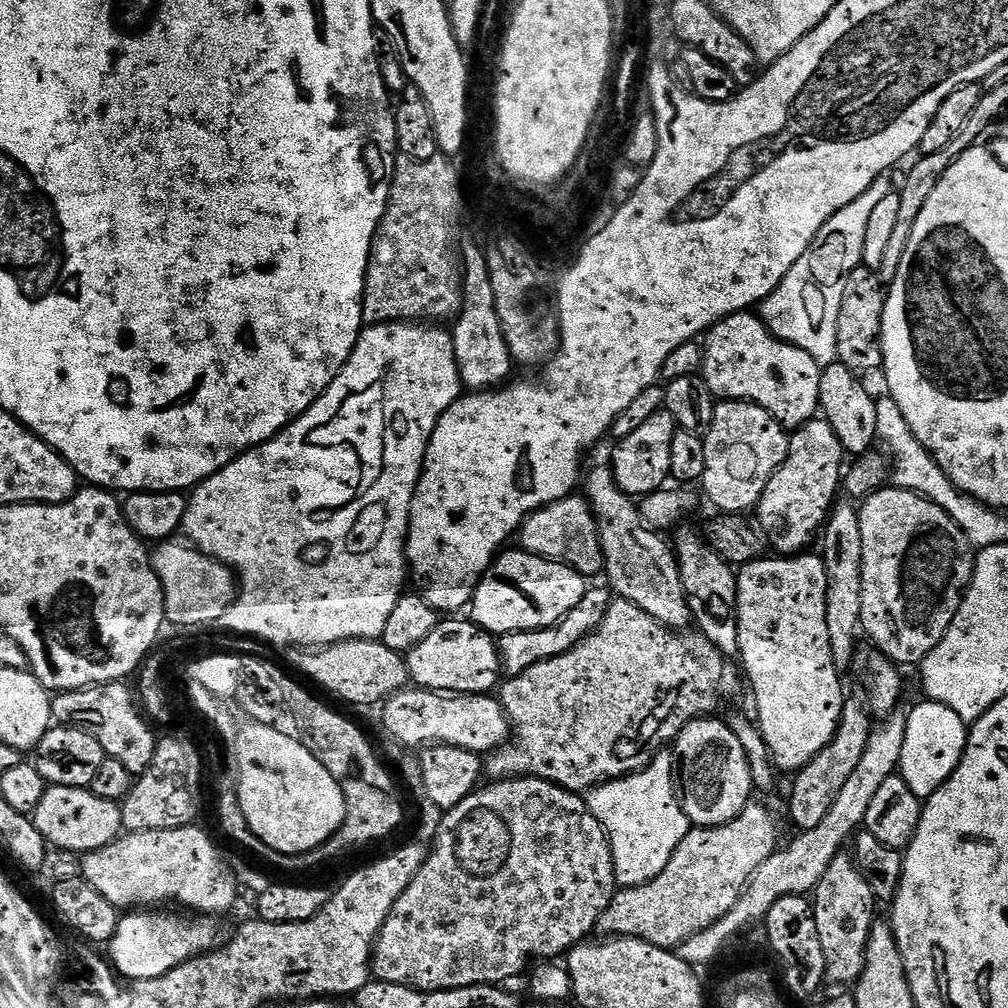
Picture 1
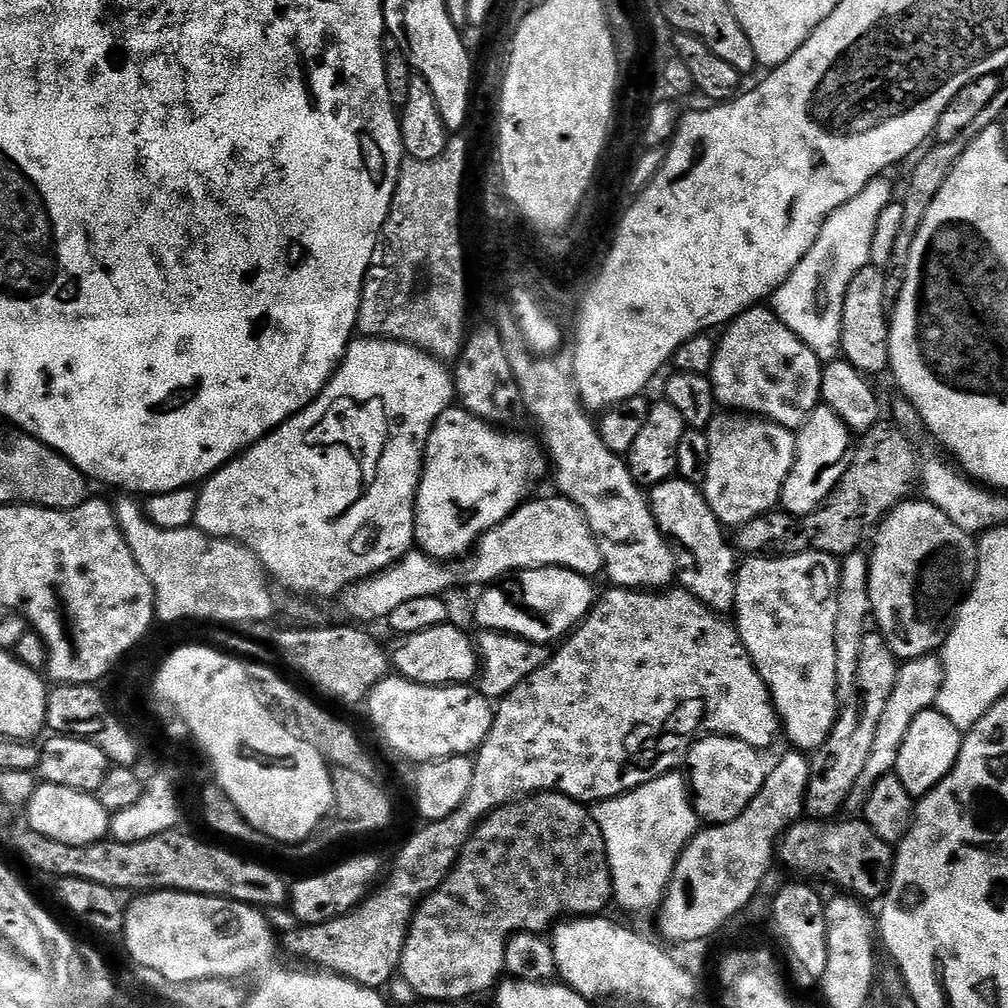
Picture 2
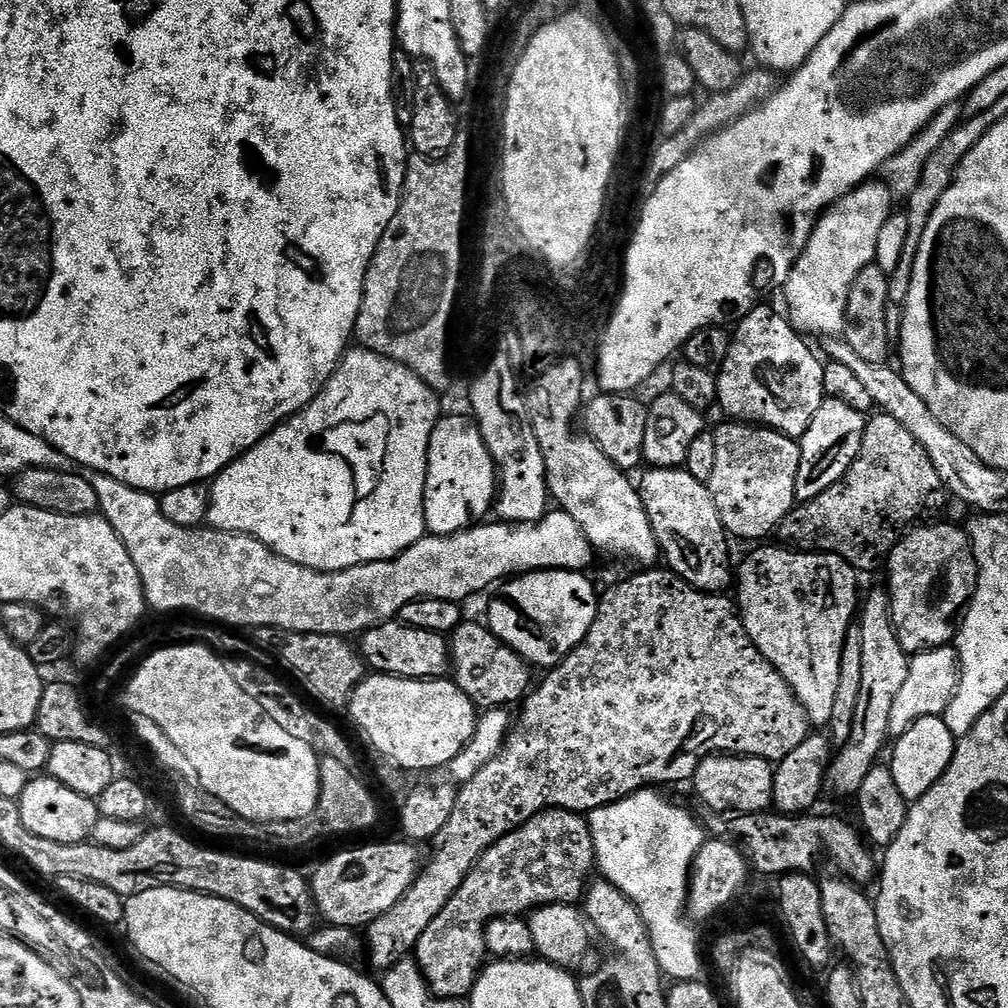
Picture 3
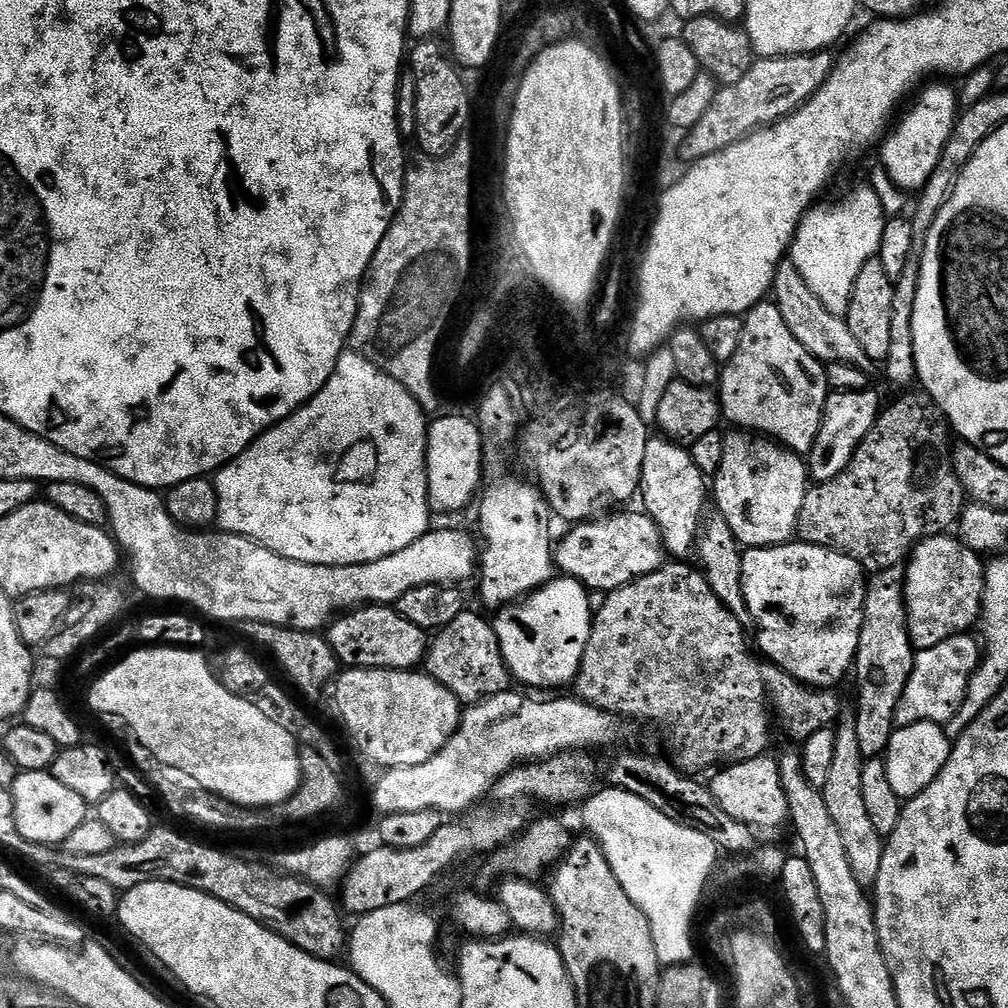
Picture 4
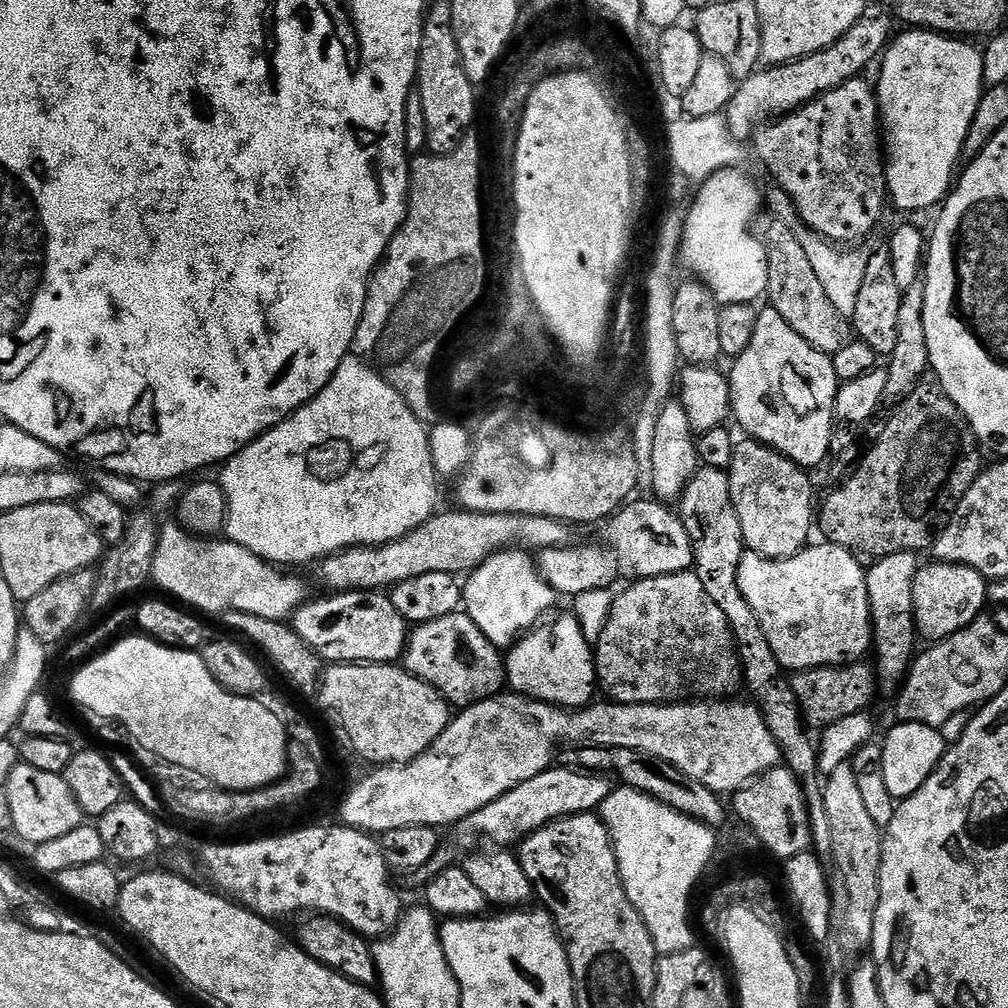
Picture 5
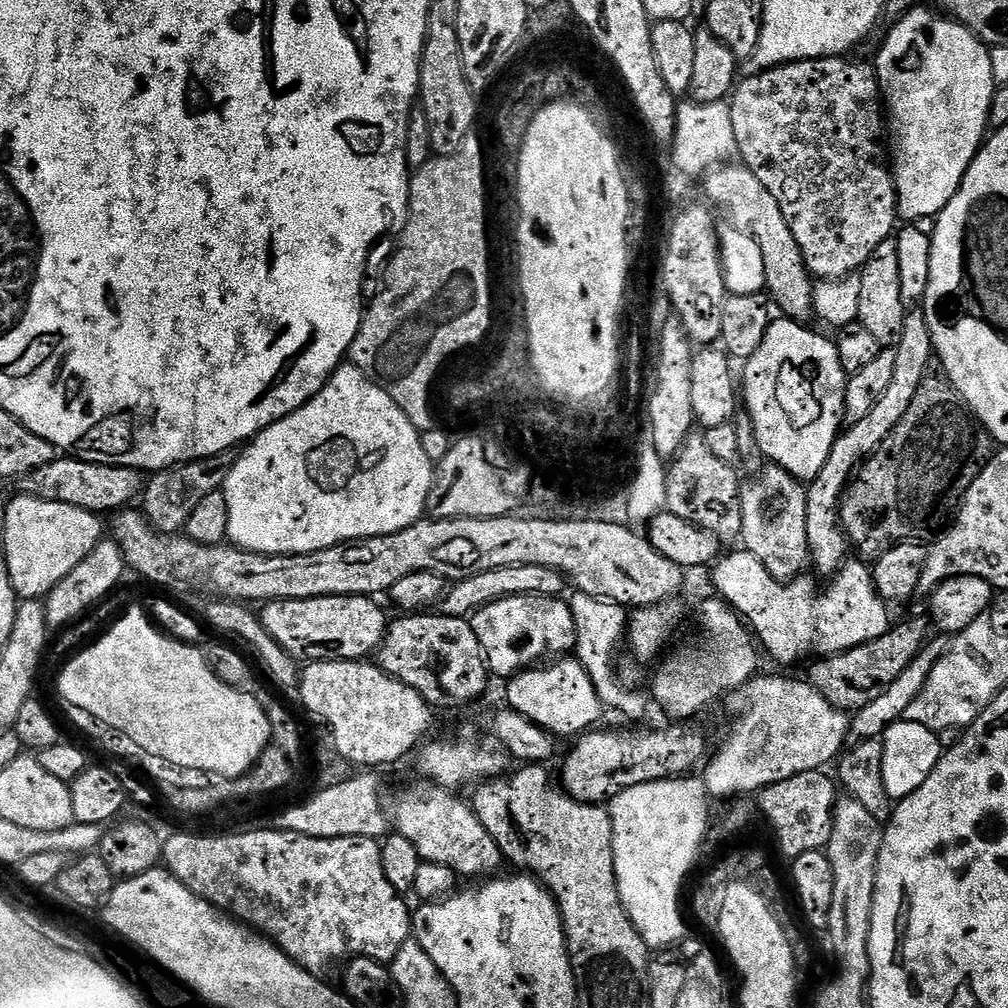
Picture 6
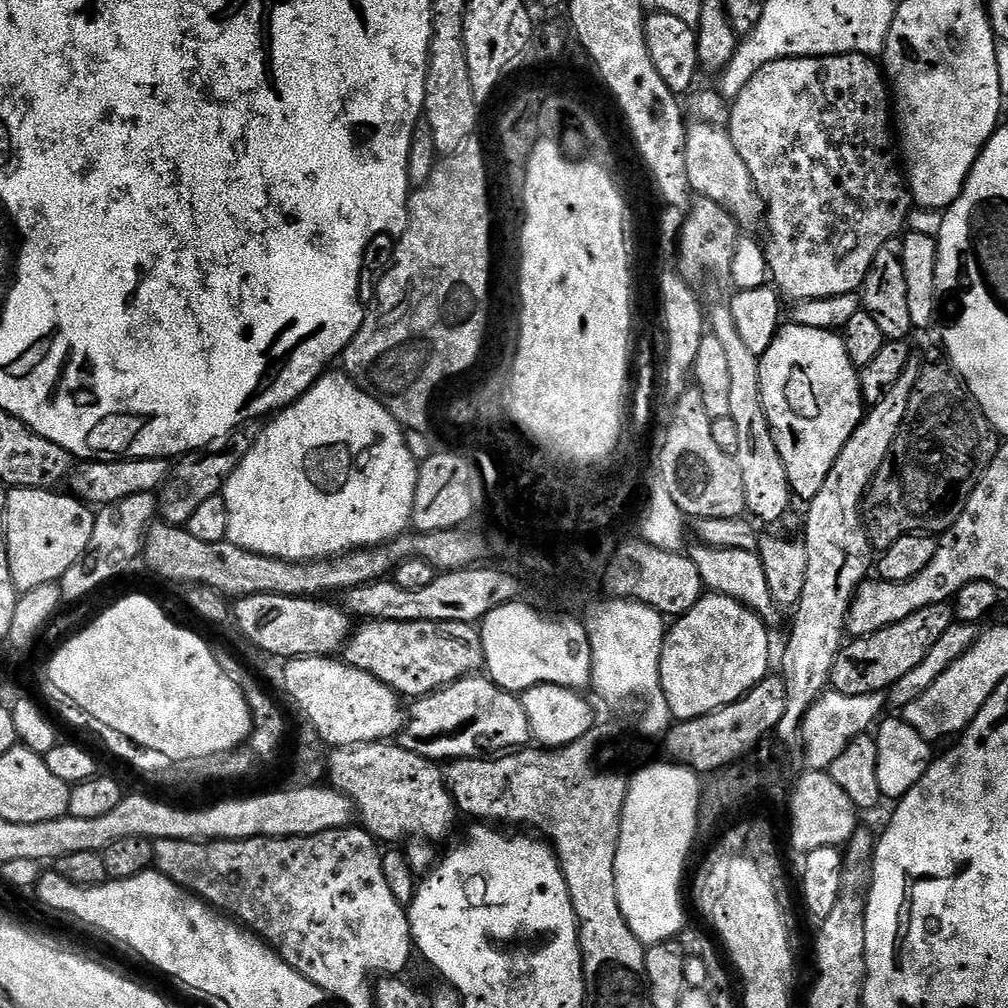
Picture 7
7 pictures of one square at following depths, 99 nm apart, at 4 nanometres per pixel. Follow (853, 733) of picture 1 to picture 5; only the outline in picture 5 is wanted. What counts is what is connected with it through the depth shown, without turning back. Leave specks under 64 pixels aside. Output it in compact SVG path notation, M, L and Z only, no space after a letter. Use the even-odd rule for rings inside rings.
M914 552L890 554L875 561L867 569L866 590L872 611L872 643L874 645L874 667L881 693L895 693L903 685L909 667L917 655L916 611L914 610L914 584L922 567L921 557Z

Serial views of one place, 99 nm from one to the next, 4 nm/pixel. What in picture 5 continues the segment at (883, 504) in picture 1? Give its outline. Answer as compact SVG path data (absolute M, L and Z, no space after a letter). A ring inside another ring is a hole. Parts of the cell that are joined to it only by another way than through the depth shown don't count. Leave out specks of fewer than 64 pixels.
M939 562L925 563L916 576L914 584L914 610L916 611L916 630L921 637L928 642L945 640L954 634L961 632L966 626L970 626L985 611L984 603L990 600L990 584L984 579L978 570L961 564L942 564Z

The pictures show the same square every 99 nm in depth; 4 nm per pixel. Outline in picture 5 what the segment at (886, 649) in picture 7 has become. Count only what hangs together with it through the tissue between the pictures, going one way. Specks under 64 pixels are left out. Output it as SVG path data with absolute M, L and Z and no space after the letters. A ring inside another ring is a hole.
M857 662L854 664L842 664L838 668L811 668L801 672L791 673L792 689L796 691L796 697L800 703L801 713L809 725L820 724L827 726L838 722L842 718L850 718L850 714L858 714L869 707L875 696L878 696L878 677L876 669L871 663Z

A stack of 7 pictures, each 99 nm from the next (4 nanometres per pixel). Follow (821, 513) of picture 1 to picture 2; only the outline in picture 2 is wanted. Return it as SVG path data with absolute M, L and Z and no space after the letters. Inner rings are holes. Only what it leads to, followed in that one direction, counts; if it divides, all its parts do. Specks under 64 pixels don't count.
M817 406L808 420L796 432L796 461L784 483L780 495L783 511L791 516L810 514L838 486L838 482L852 465L854 434L834 412L826 406Z

